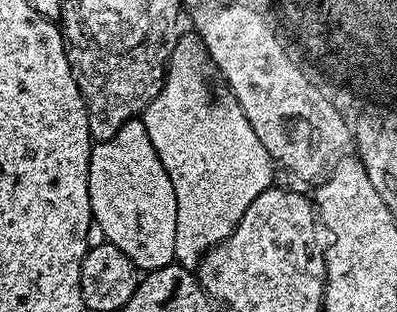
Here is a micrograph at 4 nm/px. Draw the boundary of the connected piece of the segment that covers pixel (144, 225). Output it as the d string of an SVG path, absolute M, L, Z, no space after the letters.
M142 119L127 121L116 136L92 147L89 196L92 219L101 225L107 241L125 252L140 271L148 272L174 263L176 192Z

